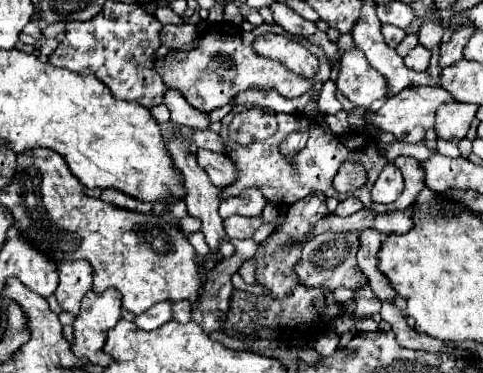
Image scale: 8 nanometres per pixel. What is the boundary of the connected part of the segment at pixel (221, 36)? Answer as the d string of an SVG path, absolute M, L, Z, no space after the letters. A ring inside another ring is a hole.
M222 23L222 25L216 25L210 31L206 31L200 37L200 43L198 43L196 49L192 49L188 53L170 53L170 55L166 55L164 61L162 61L162 67L160 67L160 59L158 59L156 61L156 71L164 79L168 89L178 89L182 93L182 97L194 109L204 111L204 113L210 113L210 111L214 111L218 107L224 107L240 91L246 91L246 89L274 89L284 97L300 97L302 93L312 89L312 85L316 81L324 83L324 81L330 79L330 65L328 65L322 49L317 45L312 45L307 39L300 36L298 41L309 49L312 54L319 57L318 61L320 61L318 73L310 81L300 81L300 77L294 77L284 65L278 65L276 61L256 55L254 49L252 49L252 41L254 41L254 37L266 33L292 38L276 23L272 23L272 25L262 23L250 33L246 33L242 29L236 29L234 25L224 25Z

